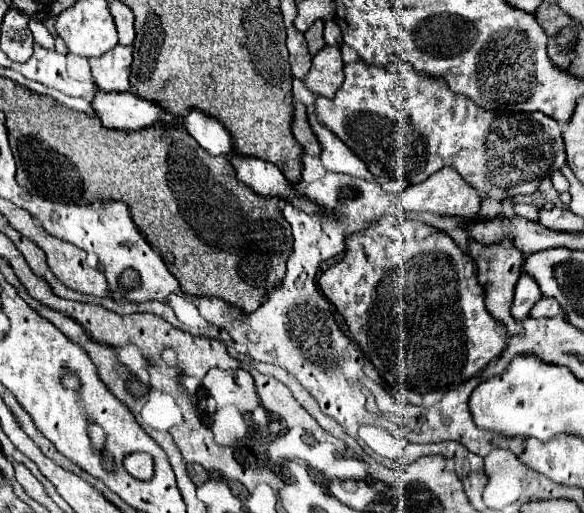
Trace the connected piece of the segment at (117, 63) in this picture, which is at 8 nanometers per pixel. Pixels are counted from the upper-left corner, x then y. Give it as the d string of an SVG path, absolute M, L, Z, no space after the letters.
M115 45L111 51L101 57L89 59L93 79L101 91L129 91L131 83L131 65L133 65L133 49Z

